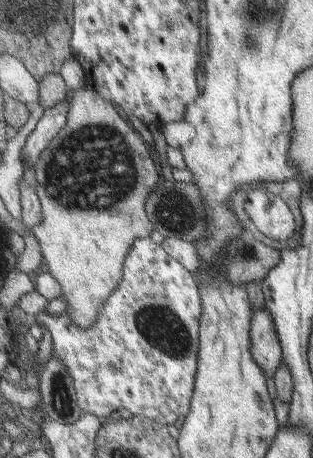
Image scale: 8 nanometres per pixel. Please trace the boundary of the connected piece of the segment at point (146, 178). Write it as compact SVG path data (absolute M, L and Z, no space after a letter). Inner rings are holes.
M86 84L73 91L65 124L59 128L56 136L46 146L46 150L42 153L42 158L35 168L35 174L36 190L43 206L43 223L35 226L32 231L41 245L46 268L44 270L47 270L52 278L58 282L61 295L64 295L69 306L67 310L58 314L42 313L37 316L36 323L45 325L52 339L52 355L56 355L65 364L72 377L77 407L82 413L90 413L104 420L108 419L110 412L125 408L132 416L143 416L166 426L174 424L174 420L178 416L185 417L189 411L189 400L194 388L193 382L196 372L201 304L193 274L170 257L161 245L155 244L149 238L140 238L140 236L148 236L152 230L152 224L144 214L144 196L148 196L148 192L154 188L154 180L158 178L158 172L154 168L154 160L150 158L150 150L142 142L142 138L130 130L128 120L118 114L118 110L109 101L106 101Z

